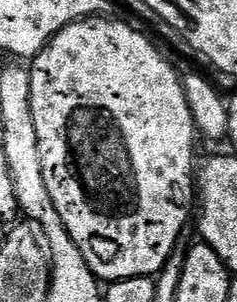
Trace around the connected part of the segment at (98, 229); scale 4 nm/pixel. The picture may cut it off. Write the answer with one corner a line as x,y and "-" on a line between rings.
95,16
92,18
79,18
76,22
70,22
64,29
51,38
49,44
43,48
38,55
29,63
30,71
30,103
32,104
32,124
36,124
36,136
38,137
38,147
40,148
40,172
44,172
44,188
48,188
48,196
52,196
52,204
56,204
56,212
60,212
60,220
66,225
68,236
72,236
72,240
76,244
76,248
80,248
80,256
84,256
84,260
88,264
88,268
93,272
95,278
103,283
109,284
116,280
128,280
129,278
148,278
161,274
162,269
166,267
170,261
174,250
178,246
178,237
182,234
182,229
186,226
186,221
191,221
192,211
196,206
196,162
194,166
194,138
196,139
196,131
194,129
194,117
192,116
188,104
186,103
186,91
183,83
180,81
180,74
170,67
170,62
137,30
134,26
129,26
126,22
117,22
114,18
106,18
107,16

